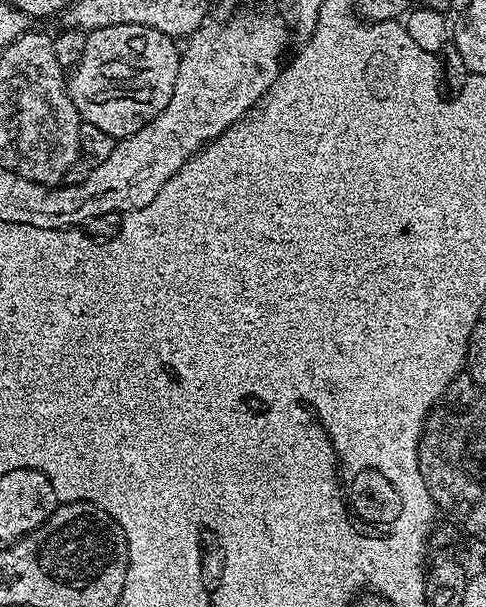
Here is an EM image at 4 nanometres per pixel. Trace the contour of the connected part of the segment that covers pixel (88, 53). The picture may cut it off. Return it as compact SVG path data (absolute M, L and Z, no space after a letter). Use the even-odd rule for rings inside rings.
M109 25L109 29L90 32L85 53L67 79L67 92L79 110L80 120L97 125L116 141L149 125L173 97L181 54L175 43L172 36L145 25Z

